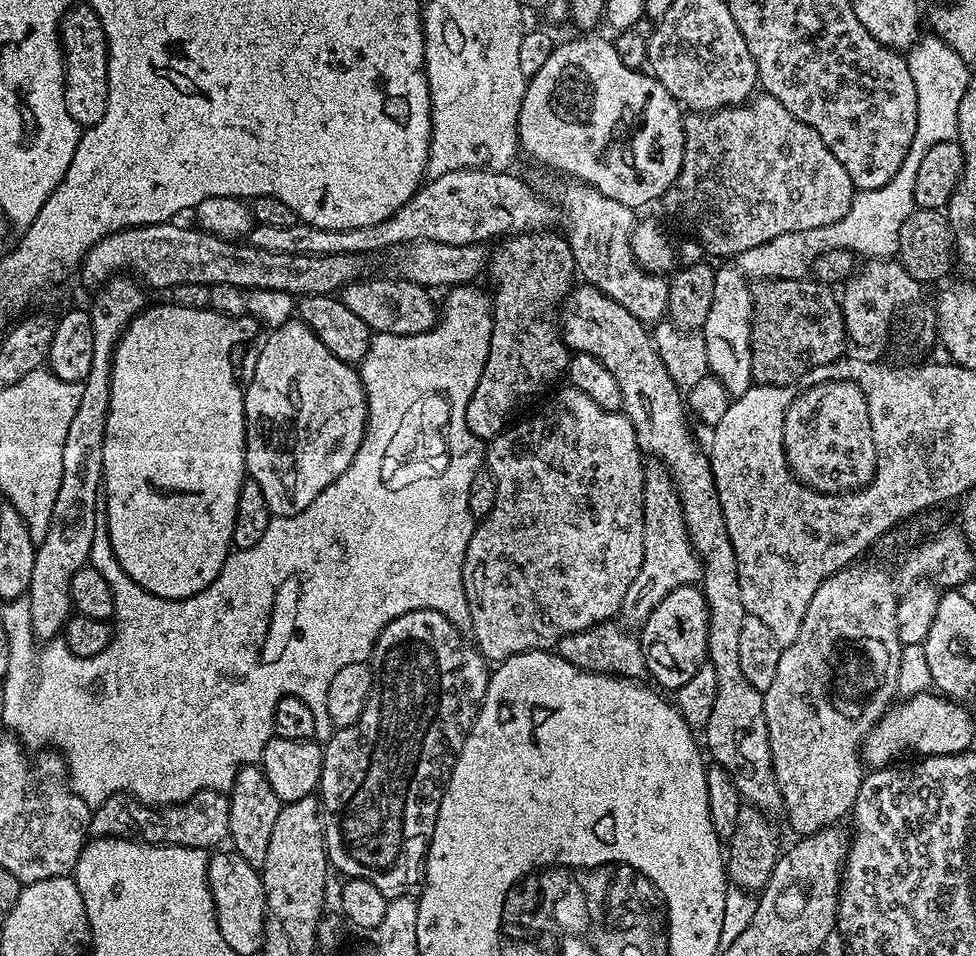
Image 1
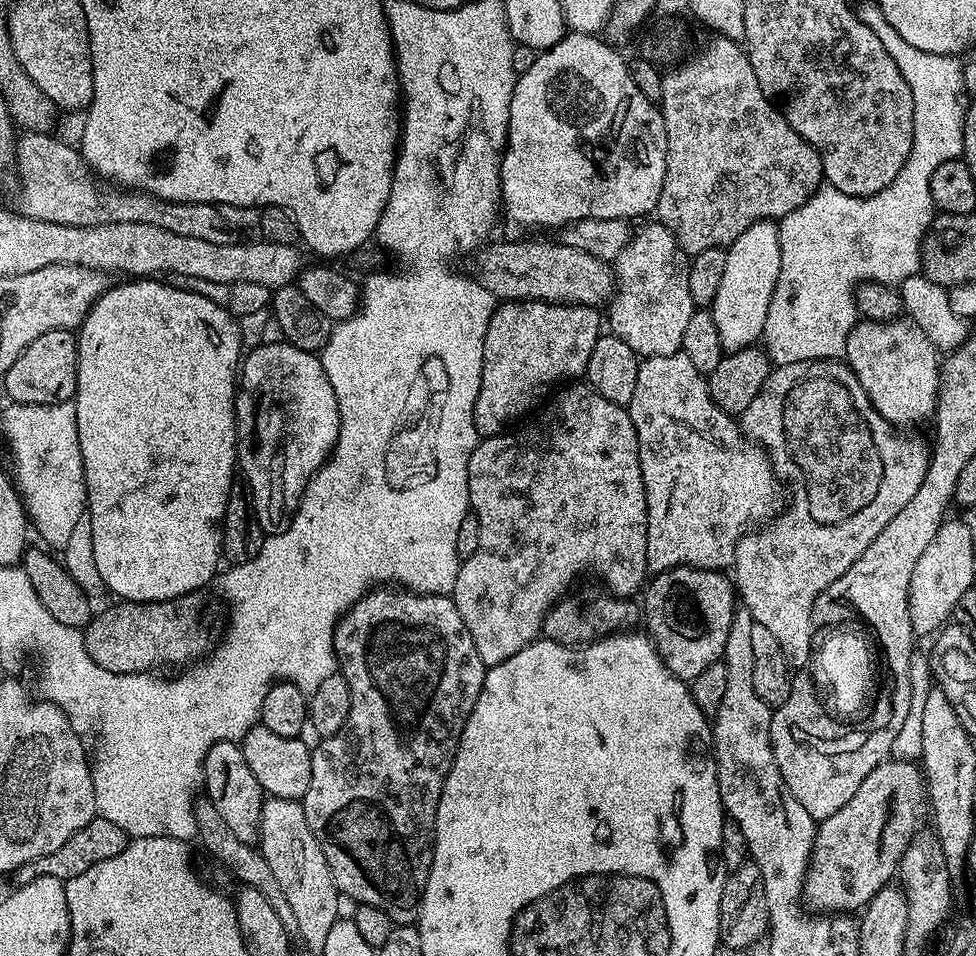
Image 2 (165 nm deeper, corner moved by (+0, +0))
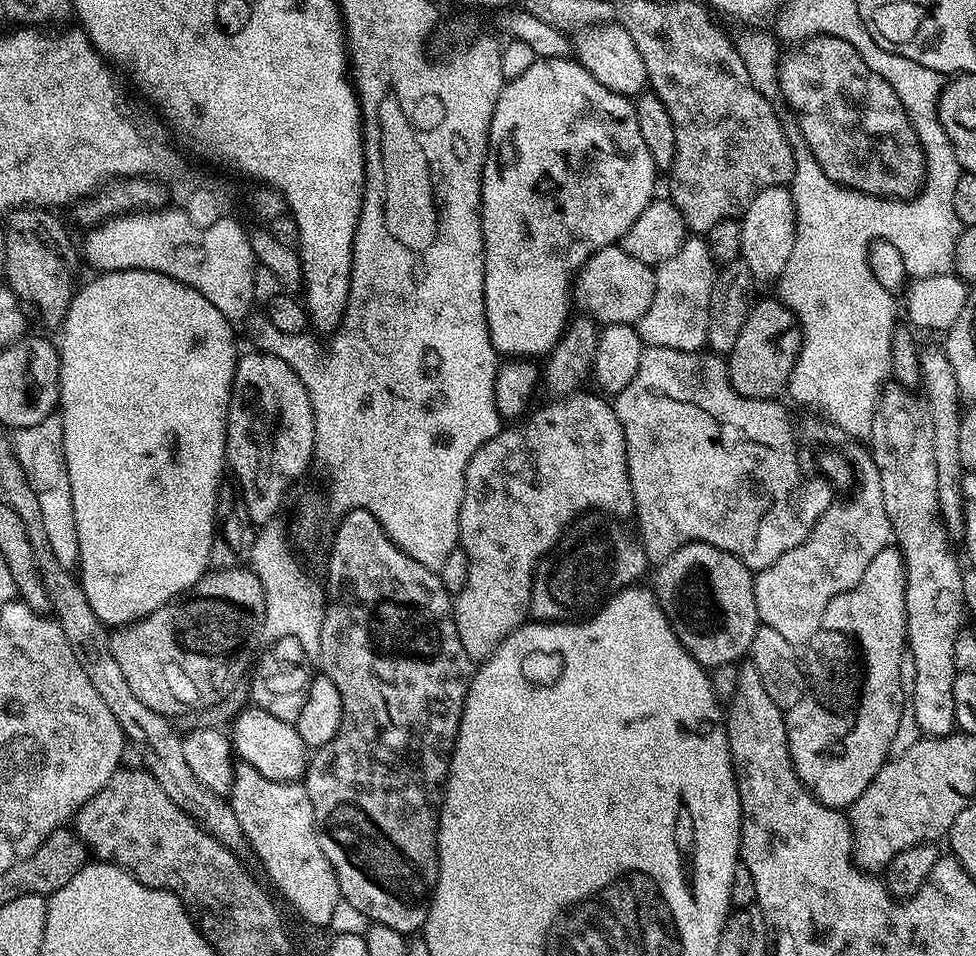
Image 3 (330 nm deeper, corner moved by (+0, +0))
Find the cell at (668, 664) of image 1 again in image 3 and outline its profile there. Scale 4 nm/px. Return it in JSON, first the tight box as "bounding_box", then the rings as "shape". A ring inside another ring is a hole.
{"bounding_box":[655,542,761,670],"shape":[[[694,542],[674,550],[674,554],[662,561],[655,572],[656,600],[662,606],[678,642],[682,642],[684,649],[703,668],[711,670],[724,663],[735,664],[751,653],[754,634],[761,625],[758,602],[754,602],[754,573],[738,558],[734,558],[734,554],[718,550],[718,546]]]}

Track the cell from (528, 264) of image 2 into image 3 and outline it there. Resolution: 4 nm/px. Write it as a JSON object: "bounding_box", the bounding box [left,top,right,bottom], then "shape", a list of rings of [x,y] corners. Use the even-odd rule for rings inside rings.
{"bounding_box":[573,244,656,324],"shape":[[[615,244],[596,251],[580,268],[573,283],[573,301],[579,311],[600,324],[639,323],[653,302],[656,275],[653,267]]]}

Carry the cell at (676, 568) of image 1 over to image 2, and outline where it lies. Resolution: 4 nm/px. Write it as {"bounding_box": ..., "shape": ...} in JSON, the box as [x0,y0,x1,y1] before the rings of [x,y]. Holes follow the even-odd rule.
{"bounding_box":[626,351,778,574],"shape":[[[683,351],[675,352],[669,356],[650,356],[640,361],[640,369],[638,370],[638,383],[634,385],[634,394],[630,398],[630,402],[626,405],[630,414],[630,422],[634,422],[634,434],[638,434],[638,462],[642,466],[642,482],[646,490],[646,506],[648,507],[648,529],[646,530],[646,562],[648,563],[649,573],[655,574],[665,572],[671,568],[714,568],[717,570],[728,570],[735,565],[736,562],[736,547],[738,542],[744,537],[744,533],[749,531],[753,526],[763,525],[765,522],[771,521],[777,515],[778,507],[776,508],[776,472],[777,469],[772,463],[772,458],[767,450],[751,440],[746,435],[743,428],[740,427],[737,417],[731,412],[723,412],[714,402],[714,398],[710,398],[710,390],[708,389],[708,381],[705,373],[698,370],[698,366],[694,366],[694,362],[690,362],[690,358],[684,356]]]}

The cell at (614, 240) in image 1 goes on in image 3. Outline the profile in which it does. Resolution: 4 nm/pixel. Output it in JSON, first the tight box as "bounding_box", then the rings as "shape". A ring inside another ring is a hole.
{"bounding_box":[638,238,718,352],"shape":[[[689,238],[666,262],[655,265],[656,285],[653,302],[638,323],[640,339],[649,348],[669,348],[683,352],[701,351],[708,343],[710,294],[716,284],[718,265],[712,259],[708,241]]]}

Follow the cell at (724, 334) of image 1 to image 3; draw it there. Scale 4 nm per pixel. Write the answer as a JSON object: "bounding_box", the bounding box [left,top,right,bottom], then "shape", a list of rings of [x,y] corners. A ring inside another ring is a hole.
{"bounding_box":[740,186,796,285],"shape":[[[784,186],[762,190],[744,211],[740,225],[742,226],[740,259],[746,262],[757,285],[775,285],[786,270],[786,262],[790,262],[790,253],[794,251],[796,207],[792,201],[791,191]]]}

